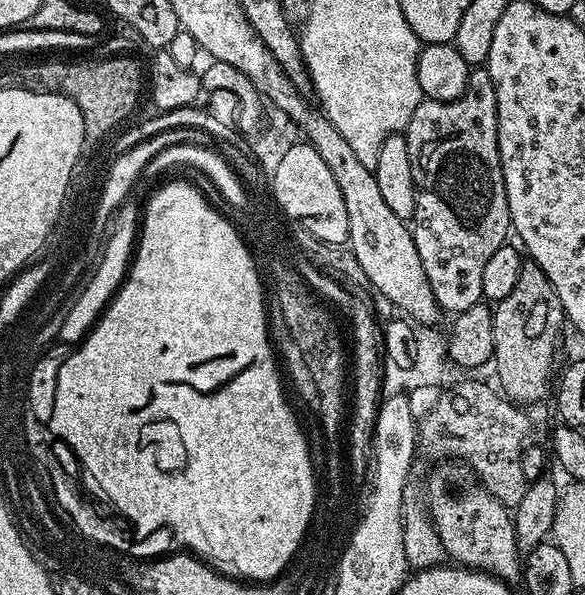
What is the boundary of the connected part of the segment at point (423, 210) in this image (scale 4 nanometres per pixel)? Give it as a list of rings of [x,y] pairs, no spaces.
[[[476,69],[468,76],[468,88],[454,101],[439,103],[433,99],[425,99],[414,109],[414,117],[410,117],[406,128],[408,136],[408,148],[412,154],[412,172],[416,178],[416,212],[410,220],[410,230],[414,237],[414,245],[418,249],[418,257],[422,257],[422,269],[426,269],[426,277],[433,290],[437,305],[445,312],[459,313],[470,309],[474,304],[482,299],[482,269],[486,269],[486,261],[490,261],[491,255],[505,246],[507,235],[510,235],[512,218],[510,209],[506,201],[506,185],[502,181],[502,165],[500,164],[500,154],[498,153],[498,117],[496,113],[496,94],[494,85],[490,81],[487,70]]]

